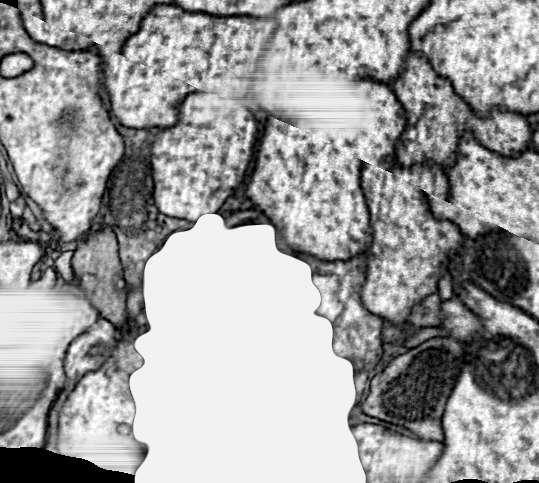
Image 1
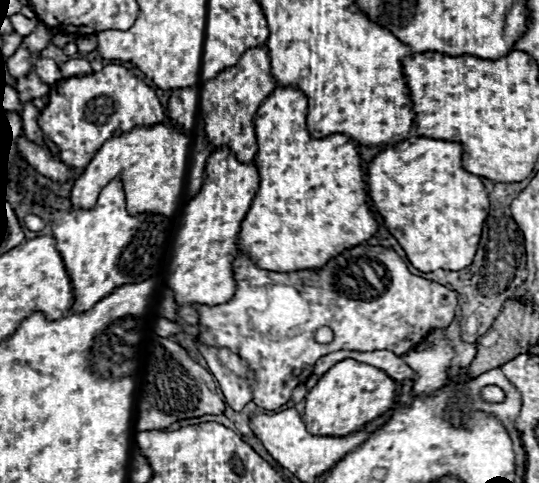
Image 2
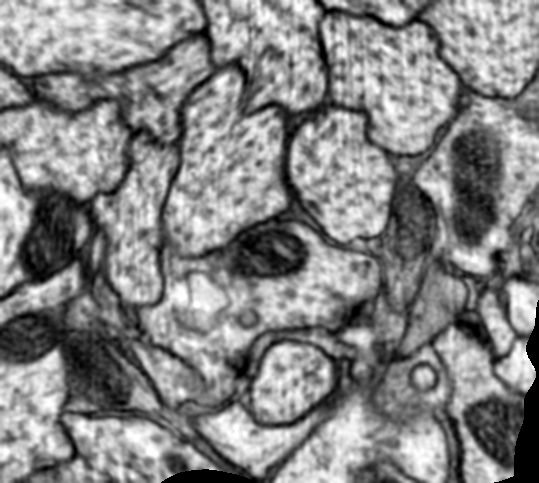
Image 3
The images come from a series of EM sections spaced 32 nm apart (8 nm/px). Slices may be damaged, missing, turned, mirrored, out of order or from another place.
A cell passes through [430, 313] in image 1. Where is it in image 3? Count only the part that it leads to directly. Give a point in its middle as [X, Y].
[110, 310]

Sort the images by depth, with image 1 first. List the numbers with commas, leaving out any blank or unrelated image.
1, 2, 3

